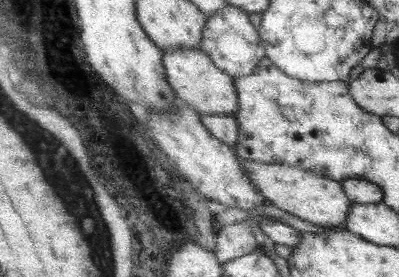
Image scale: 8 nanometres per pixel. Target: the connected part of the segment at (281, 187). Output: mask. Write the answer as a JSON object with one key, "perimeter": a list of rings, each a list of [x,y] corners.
{"perimeter":[[[239,158],[243,162],[247,177],[251,178],[263,197],[277,209],[285,210],[319,227],[337,230],[339,226],[345,226],[353,203],[343,189],[342,182],[307,172],[305,168],[293,168],[287,164],[257,164],[253,160]]]}

